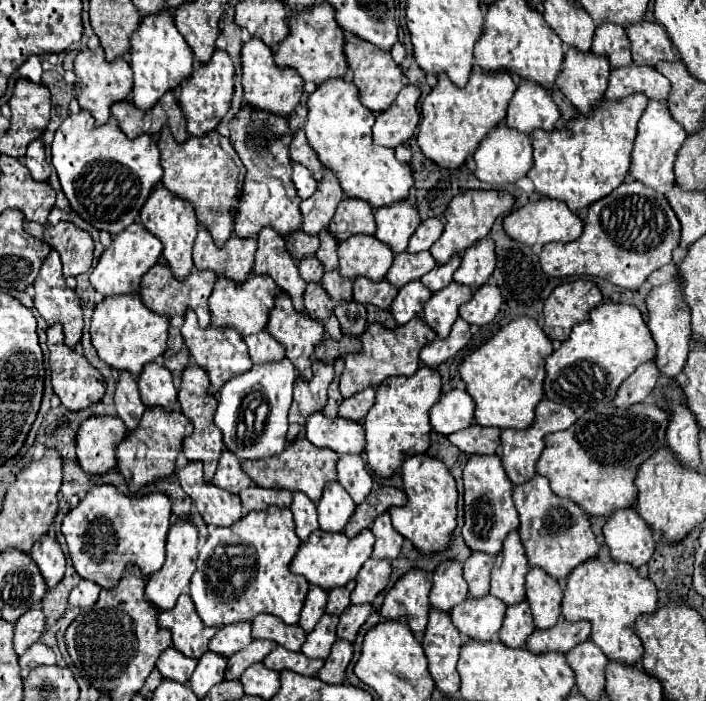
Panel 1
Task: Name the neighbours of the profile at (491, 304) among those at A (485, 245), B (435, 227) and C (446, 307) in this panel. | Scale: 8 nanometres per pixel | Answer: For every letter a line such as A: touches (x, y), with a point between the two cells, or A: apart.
A: touches (482, 285)
B: apart
C: touches (464, 303)

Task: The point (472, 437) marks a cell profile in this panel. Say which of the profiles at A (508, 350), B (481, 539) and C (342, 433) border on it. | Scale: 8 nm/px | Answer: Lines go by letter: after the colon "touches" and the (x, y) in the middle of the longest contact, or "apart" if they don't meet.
A: touches (487, 426)
B: touches (482, 454)
C: apart

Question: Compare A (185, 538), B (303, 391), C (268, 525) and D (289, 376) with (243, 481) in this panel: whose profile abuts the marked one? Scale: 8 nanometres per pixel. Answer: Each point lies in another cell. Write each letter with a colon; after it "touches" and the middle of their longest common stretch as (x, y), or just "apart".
A: apart
B: apart
C: apart
D: touches (233, 455)

